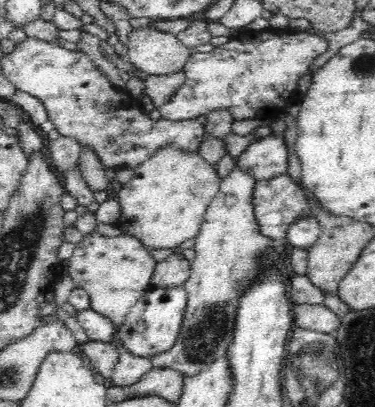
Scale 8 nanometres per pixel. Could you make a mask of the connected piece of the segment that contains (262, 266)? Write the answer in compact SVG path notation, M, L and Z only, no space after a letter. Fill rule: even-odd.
M234 167L226 177L221 179L219 192L208 204L200 231L195 237L195 257L191 262L191 274L183 285L187 294L183 324L176 343L166 353L152 361L154 368L174 369L184 377L196 375L217 356L226 353L235 333L235 319L239 309L239 299L268 273L278 273L277 263L283 258L278 256L278 243L271 237L260 233L255 218L255 204L252 194L255 193L256 178L252 173Z

